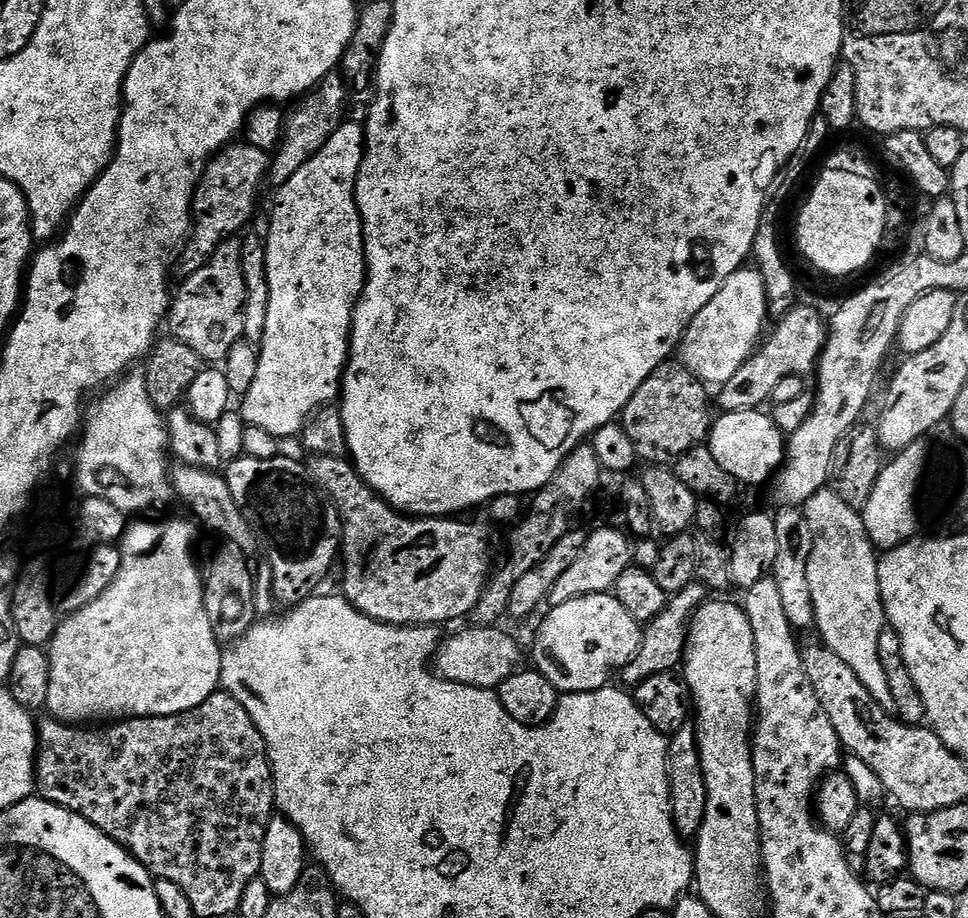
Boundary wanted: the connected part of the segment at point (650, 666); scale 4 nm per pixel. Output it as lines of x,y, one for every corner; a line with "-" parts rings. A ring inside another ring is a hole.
694,582
686,590
675,593
667,601
662,612
643,625
638,650
633,654
632,661
619,669
618,680
619,676
621,680
619,683
624,686
635,686
646,682
646,678
654,678
654,674
679,669
684,658
684,643
688,640
688,625
692,614
701,604
705,603
705,600
706,589
699,582

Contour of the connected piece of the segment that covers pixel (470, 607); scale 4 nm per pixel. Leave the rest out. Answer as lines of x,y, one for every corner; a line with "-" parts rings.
309,455
306,463
310,478
325,492
327,499
332,501
340,514
342,525
342,564
344,560
344,589
342,595
345,600
349,600
354,607
362,614
374,618
383,624
402,624
405,626
441,626
448,624
451,620
460,620
471,617
472,611
476,609
478,598
488,581
488,574
492,571
492,561
494,559
494,544
488,541
488,532
480,524
467,524
464,518
413,518
403,512
391,508
377,492
372,491
372,487
356,473
356,466
351,459
344,456
314,456

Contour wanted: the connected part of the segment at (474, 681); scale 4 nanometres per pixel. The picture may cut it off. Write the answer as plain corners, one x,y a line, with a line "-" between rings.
471,626
464,628
461,632
456,632
452,637
445,639
440,647
436,649
434,657
434,671
437,676
450,682
458,682
462,686
474,686
475,688
499,689
506,678
510,678
521,667
520,664
520,644
508,632
503,632
503,627
493,626
482,628

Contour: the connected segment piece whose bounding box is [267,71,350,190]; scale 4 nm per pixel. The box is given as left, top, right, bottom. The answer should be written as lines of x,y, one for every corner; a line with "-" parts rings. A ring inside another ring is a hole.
339,71
331,72
317,88
312,89
307,96
301,96
291,105
292,113
288,112
284,117
284,133
280,140
278,151
271,157
268,166
267,183
273,184
273,189
279,190
326,142
330,142
330,134
338,130
345,123
344,107
348,104
348,92
350,85

